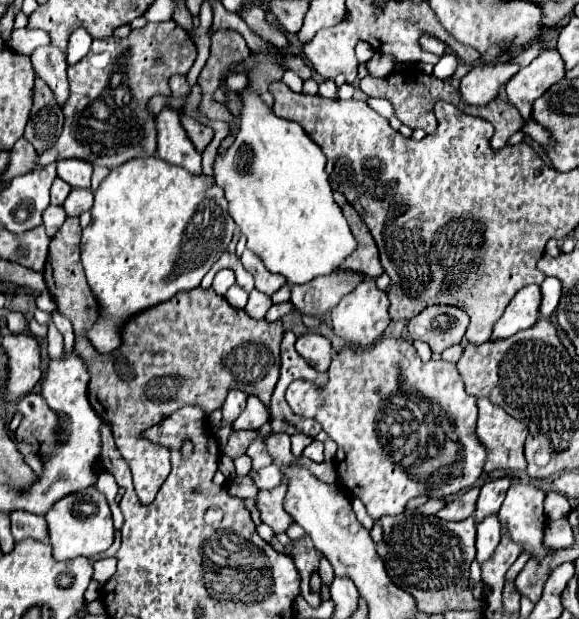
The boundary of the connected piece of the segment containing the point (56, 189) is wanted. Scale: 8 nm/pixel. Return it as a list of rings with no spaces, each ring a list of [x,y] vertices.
[[[55,178],[55,182],[53,182],[53,186],[51,186],[51,204],[63,204],[65,202],[65,198],[69,196],[69,192],[71,192],[71,186],[67,184],[67,182],[63,182],[61,178]]]

